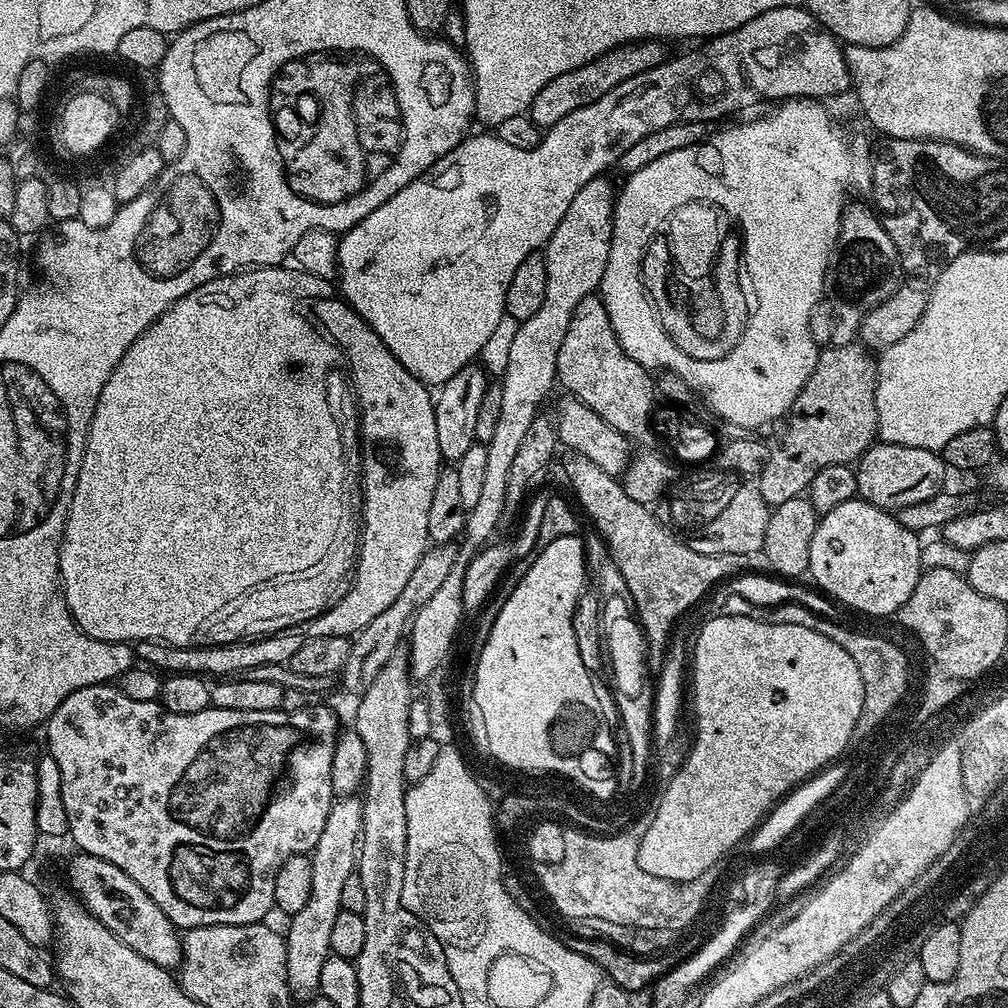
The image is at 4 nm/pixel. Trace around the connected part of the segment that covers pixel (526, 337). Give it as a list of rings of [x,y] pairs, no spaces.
[[[608,178],[586,182],[586,186],[582,186],[582,190],[574,194],[570,210],[562,214],[558,230],[554,230],[543,249],[542,255],[546,262],[546,298],[534,318],[519,321],[514,342],[511,343],[510,358],[502,375],[502,414],[498,417],[494,438],[486,445],[486,478],[483,479],[479,501],[473,509],[466,512],[464,518],[464,545],[456,548],[454,563],[460,564],[460,568],[465,568],[464,564],[470,566],[476,552],[496,536],[496,527],[499,526],[504,512],[506,513],[508,483],[512,477],[514,458],[518,458],[518,446],[522,446],[522,438],[526,438],[530,422],[534,422],[534,418],[541,411],[540,403],[547,398],[552,384],[554,388],[557,383],[558,350],[562,346],[562,338],[566,338],[570,318],[574,318],[578,302],[593,295],[602,282],[606,258],[610,254],[614,207],[614,188],[612,192],[611,182],[604,179]]]

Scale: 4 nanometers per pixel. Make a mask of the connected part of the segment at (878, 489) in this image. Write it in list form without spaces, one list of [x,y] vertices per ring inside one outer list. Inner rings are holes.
[[[873,443],[855,465],[856,495],[885,510],[897,510],[923,502],[941,491],[946,465],[937,453],[914,446]]]

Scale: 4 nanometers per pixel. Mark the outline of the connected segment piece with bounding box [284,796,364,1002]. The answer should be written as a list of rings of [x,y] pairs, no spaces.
[[[356,796],[339,797],[333,801],[321,837],[311,852],[311,892],[309,901],[300,910],[291,915],[288,932],[284,937],[287,942],[287,982],[293,997],[300,1002],[311,999],[319,991],[319,975],[323,963],[332,953],[330,946],[331,931],[338,918],[341,906],[341,891],[348,877],[356,872],[359,855],[359,839],[364,826],[363,801]]]

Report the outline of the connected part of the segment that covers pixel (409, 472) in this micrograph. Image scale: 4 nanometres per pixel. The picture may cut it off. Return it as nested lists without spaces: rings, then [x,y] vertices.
[[[320,298],[310,313],[311,319],[326,333],[329,340],[340,349],[350,373],[350,384],[358,401],[358,431],[363,437],[362,444],[362,535],[358,545],[358,559],[354,565],[356,581],[348,584],[348,592],[338,603],[308,621],[288,628],[284,632],[273,632],[270,636],[235,640],[232,644],[205,644],[194,648],[179,648],[173,644],[165,644],[163,640],[141,640],[135,645],[137,661],[143,662],[153,670],[164,674],[185,672],[205,678],[228,678],[242,670],[250,670],[250,666],[266,666],[267,664],[287,665],[290,659],[310,638],[326,638],[327,636],[355,637],[362,631],[402,590],[406,582],[418,566],[418,562],[430,547],[426,521],[430,514],[430,501],[434,499],[434,486],[438,486],[438,474],[442,467],[438,450],[438,422],[436,406],[429,385],[422,383],[374,334],[374,330],[358,313],[342,298]]]

